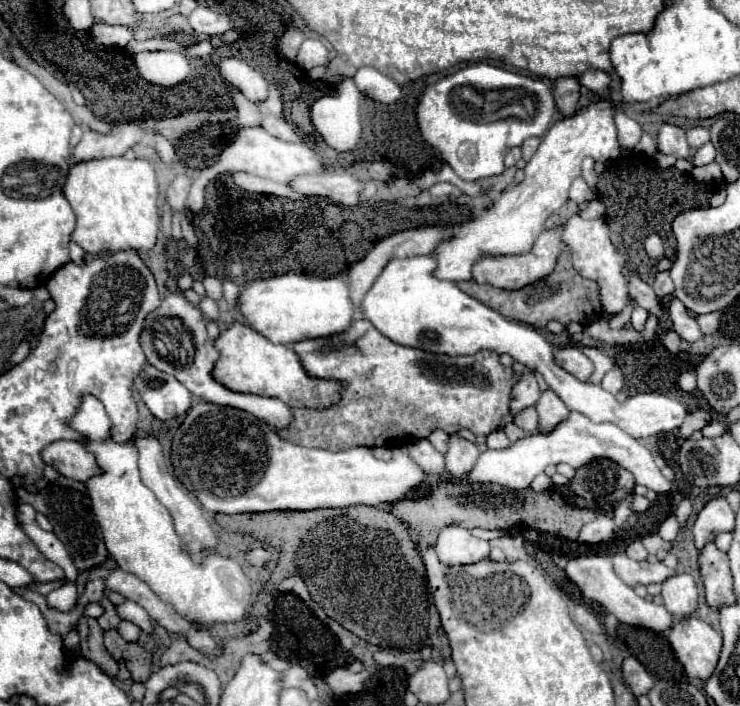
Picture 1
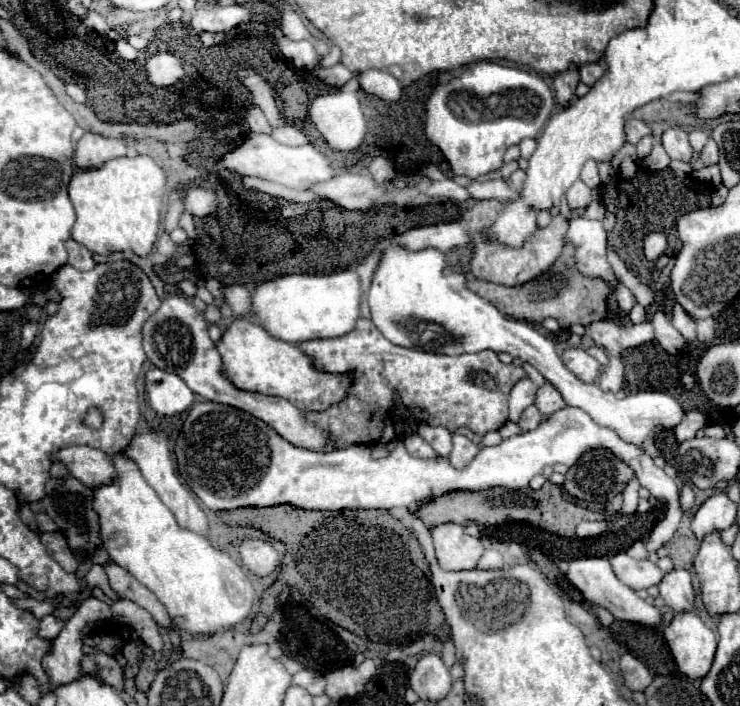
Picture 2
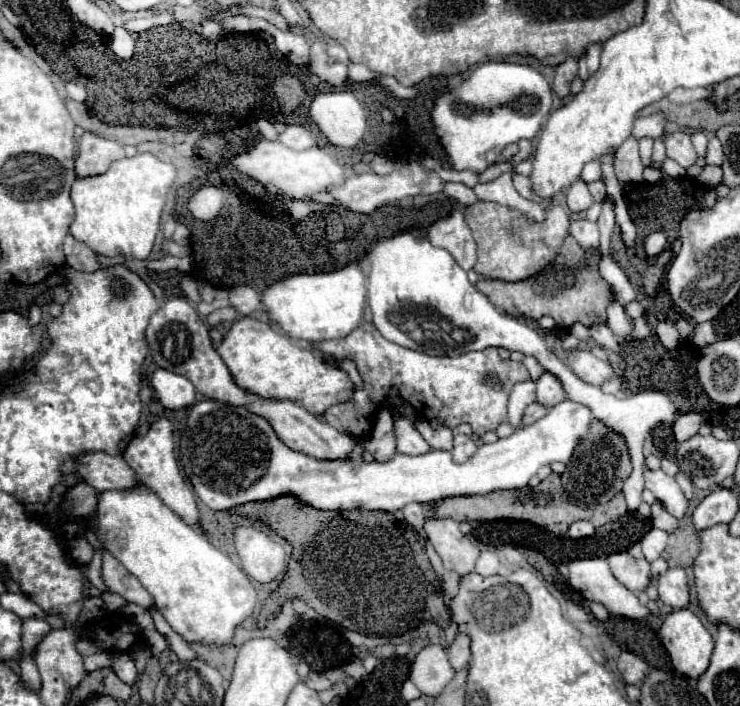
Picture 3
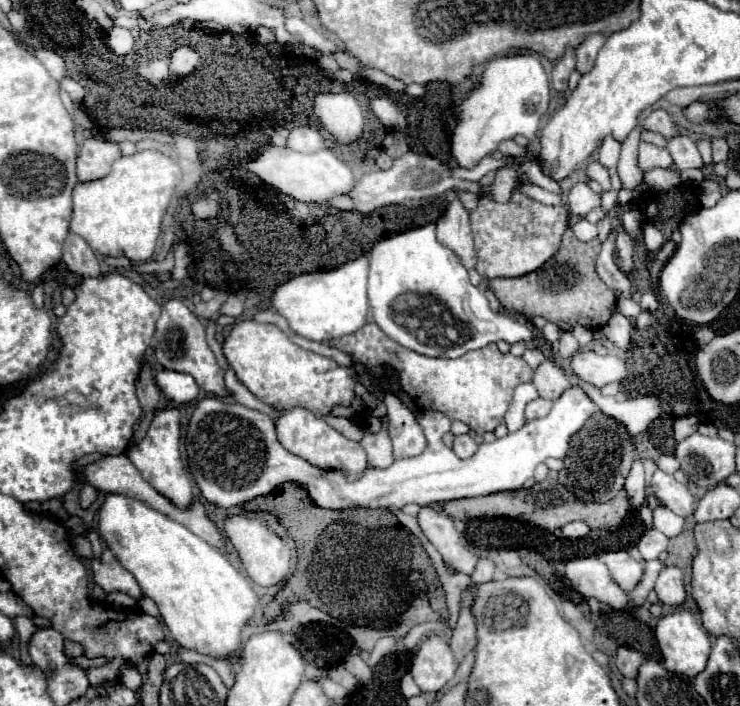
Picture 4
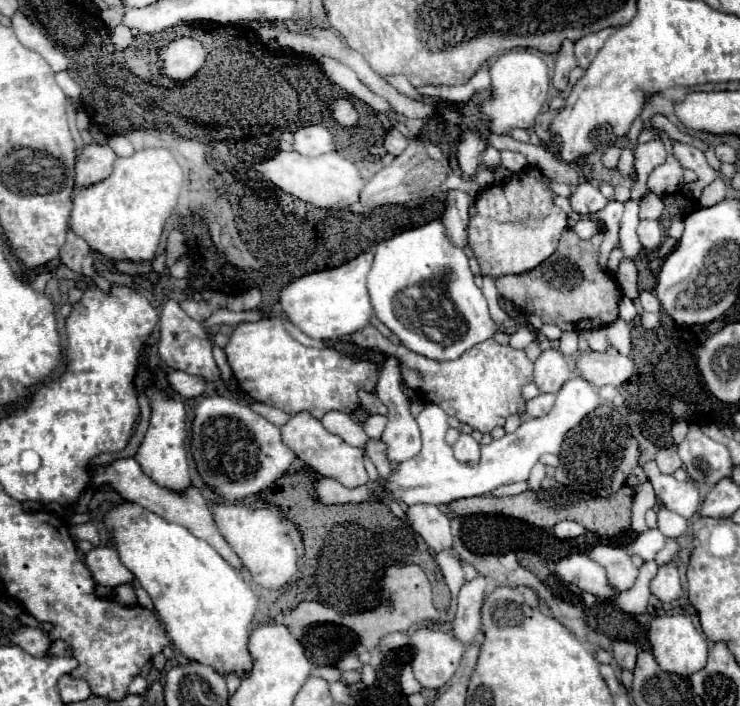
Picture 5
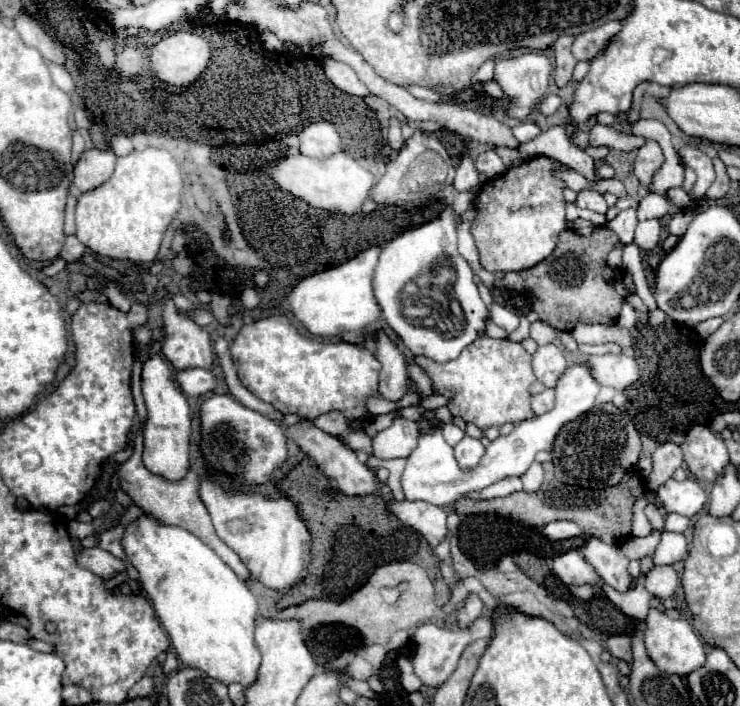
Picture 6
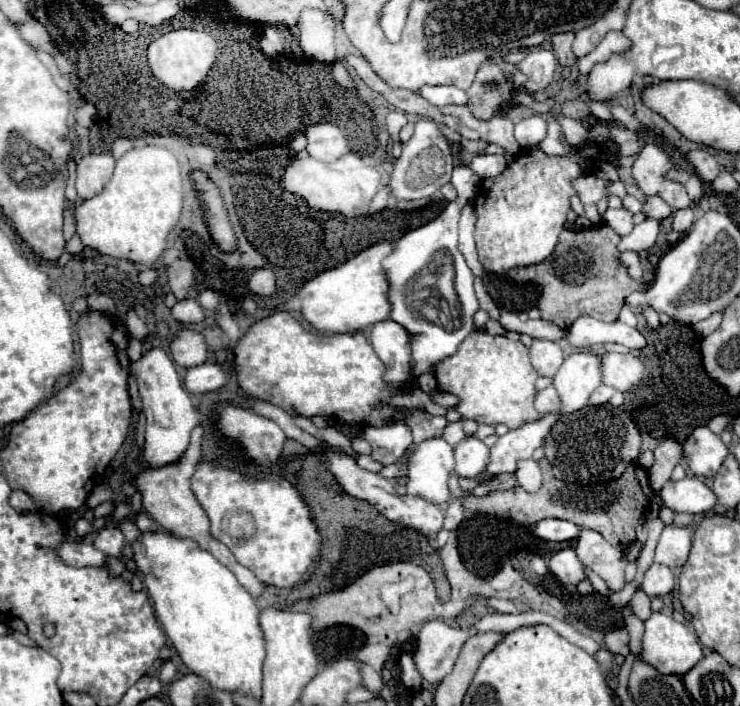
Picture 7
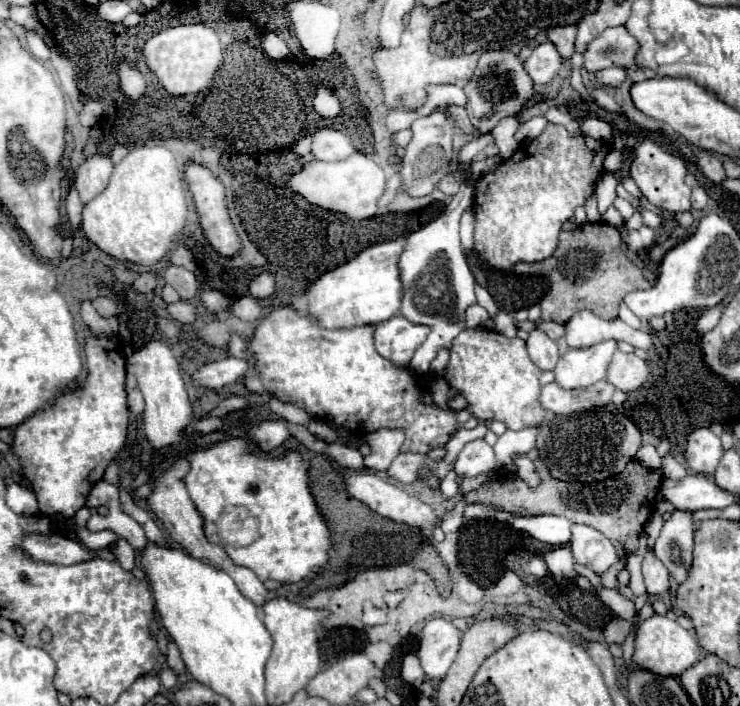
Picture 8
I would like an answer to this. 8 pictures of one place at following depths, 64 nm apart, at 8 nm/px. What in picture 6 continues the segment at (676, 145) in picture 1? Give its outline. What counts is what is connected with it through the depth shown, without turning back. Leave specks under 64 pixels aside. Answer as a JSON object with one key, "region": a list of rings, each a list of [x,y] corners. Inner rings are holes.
{"region":[[[682,146],[682,148],[678,150],[678,154],[680,154],[680,158],[684,160],[684,164],[690,166],[690,168],[696,172],[696,176],[698,176],[698,180],[696,180],[696,184],[694,184],[694,190],[692,190],[692,198],[694,198],[694,200],[700,200],[700,198],[706,194],[706,190],[710,188],[712,180],[716,178],[712,160],[710,160],[702,150],[698,150],[698,148],[694,148],[694,146]]]}

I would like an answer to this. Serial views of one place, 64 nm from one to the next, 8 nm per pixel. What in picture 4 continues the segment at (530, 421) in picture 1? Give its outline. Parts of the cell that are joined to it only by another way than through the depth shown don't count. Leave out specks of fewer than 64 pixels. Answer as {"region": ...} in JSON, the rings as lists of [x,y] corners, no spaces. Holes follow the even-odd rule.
{"region":[[[536,398],[532,400],[528,406],[526,406],[526,418],[528,420],[534,420],[534,418],[542,418],[550,412],[552,408],[552,400],[546,400],[546,398]]]}

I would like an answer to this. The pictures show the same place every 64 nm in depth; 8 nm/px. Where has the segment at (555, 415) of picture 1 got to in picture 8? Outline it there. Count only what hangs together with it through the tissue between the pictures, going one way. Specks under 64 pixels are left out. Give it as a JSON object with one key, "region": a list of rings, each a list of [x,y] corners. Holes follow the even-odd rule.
{"region":[[[540,328],[530,330],[530,336],[528,336],[526,344],[528,344],[530,358],[538,368],[552,370],[556,366],[556,360],[560,358],[560,352],[558,352],[556,342],[550,340],[544,330],[540,330]]]}

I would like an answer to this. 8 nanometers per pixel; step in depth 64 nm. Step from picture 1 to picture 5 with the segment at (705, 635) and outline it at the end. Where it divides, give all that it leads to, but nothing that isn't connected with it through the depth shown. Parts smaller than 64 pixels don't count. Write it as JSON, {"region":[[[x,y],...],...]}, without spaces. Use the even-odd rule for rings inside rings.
{"region":[[[672,614],[672,616],[654,616],[648,630],[648,642],[658,666],[664,672],[674,672],[680,676],[690,676],[706,666],[708,642],[700,628],[694,626],[690,616],[686,614]]]}

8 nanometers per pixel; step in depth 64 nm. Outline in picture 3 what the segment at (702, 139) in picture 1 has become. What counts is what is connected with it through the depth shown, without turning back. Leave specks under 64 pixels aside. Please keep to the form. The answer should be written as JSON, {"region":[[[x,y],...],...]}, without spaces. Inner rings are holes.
{"region":[[[694,132],[694,134],[692,134],[692,144],[694,144],[698,156],[704,158],[704,156],[706,156],[706,148],[708,148],[708,138],[706,138],[706,134],[704,134],[704,132]]]}

